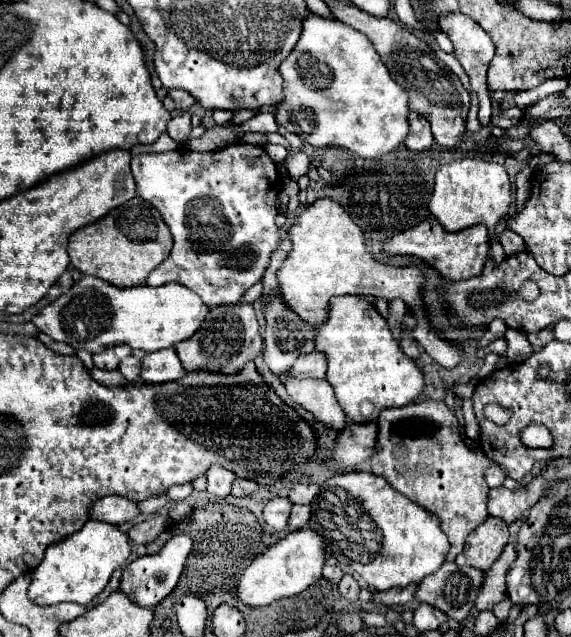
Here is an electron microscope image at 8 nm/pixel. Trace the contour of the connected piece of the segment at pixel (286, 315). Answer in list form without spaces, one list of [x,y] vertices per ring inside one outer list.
[[[278,290],[276,296],[272,296],[272,302],[268,306],[264,306],[264,318],[266,318],[266,334],[264,334],[264,362],[268,364],[268,368],[274,374],[282,374],[286,372],[300,356],[312,352],[312,336],[316,334],[318,326],[310,326],[304,324],[292,310],[284,308],[284,302],[280,302],[278,298]]]

